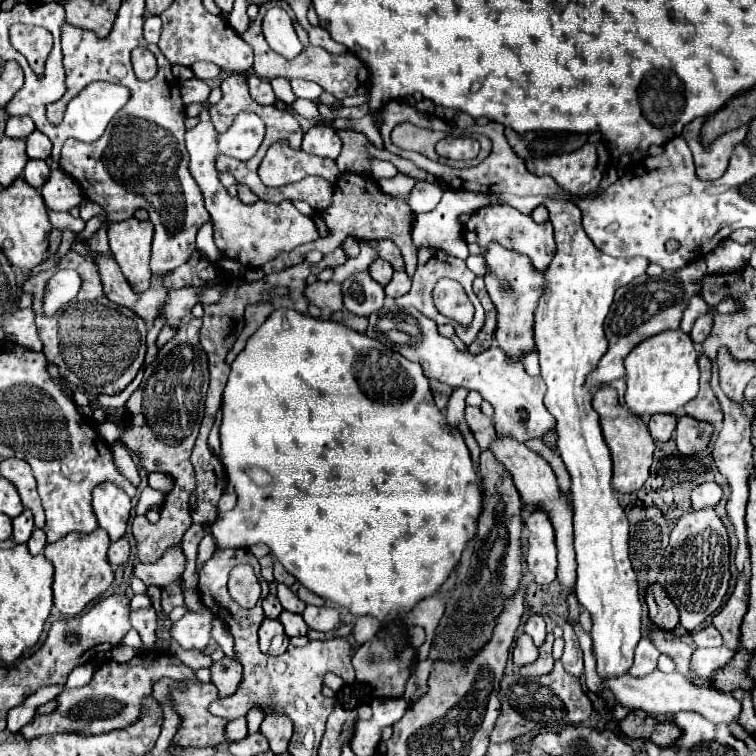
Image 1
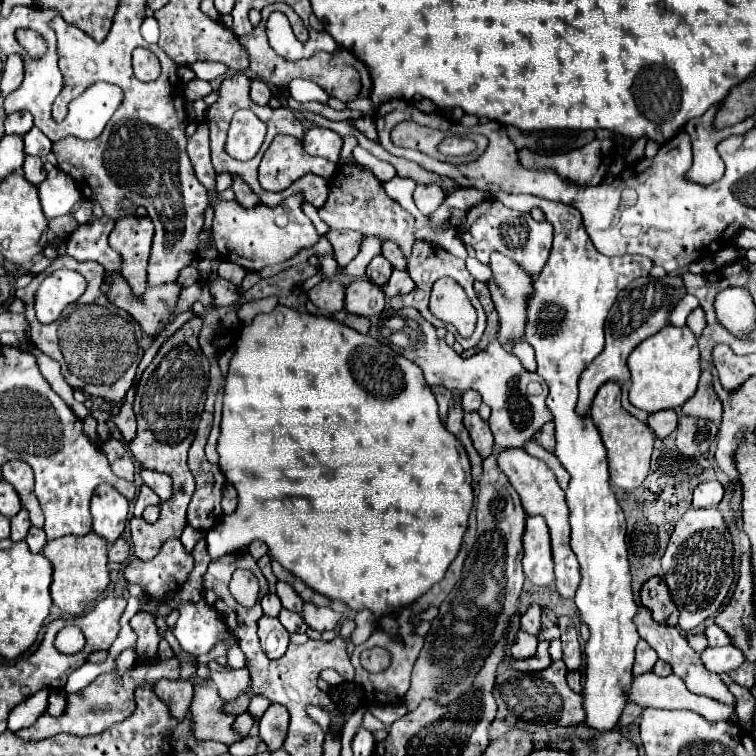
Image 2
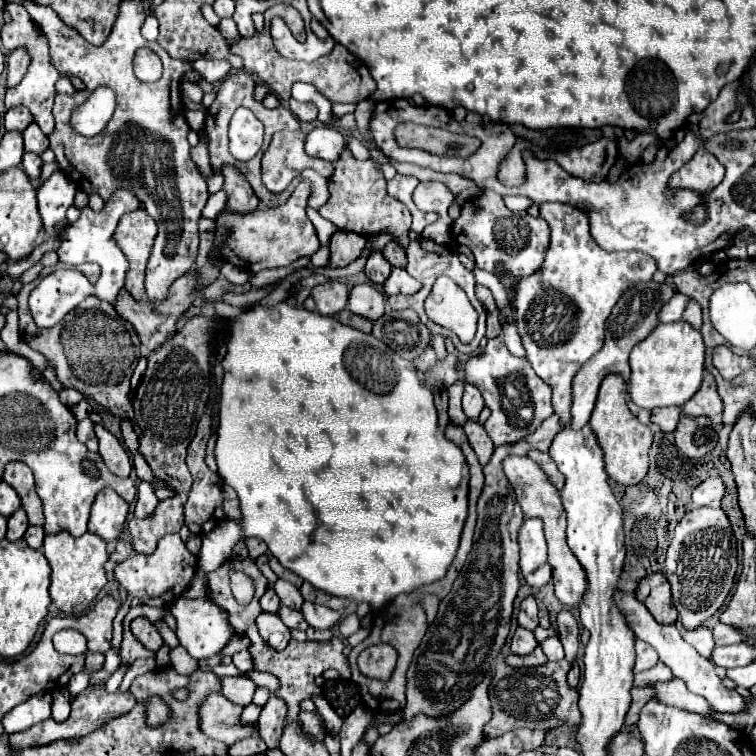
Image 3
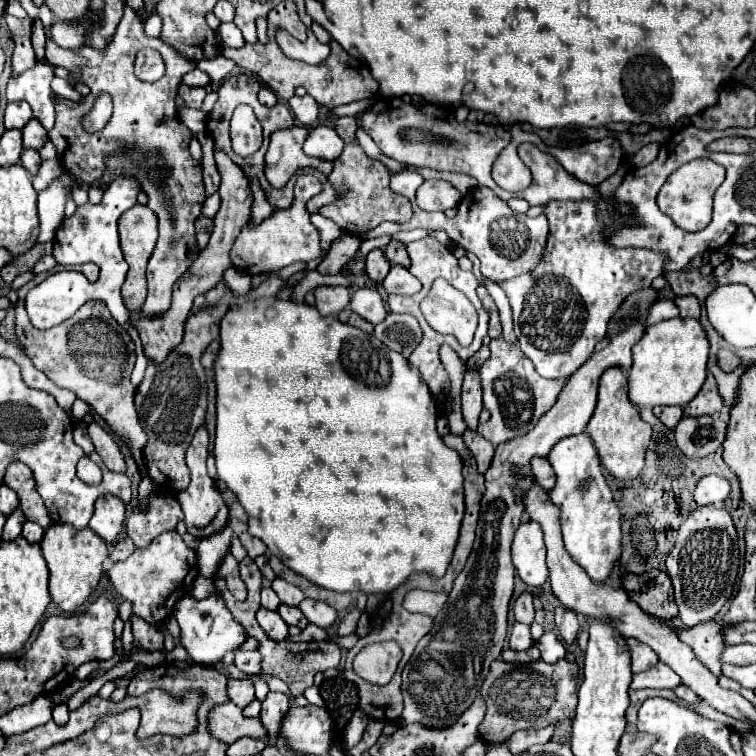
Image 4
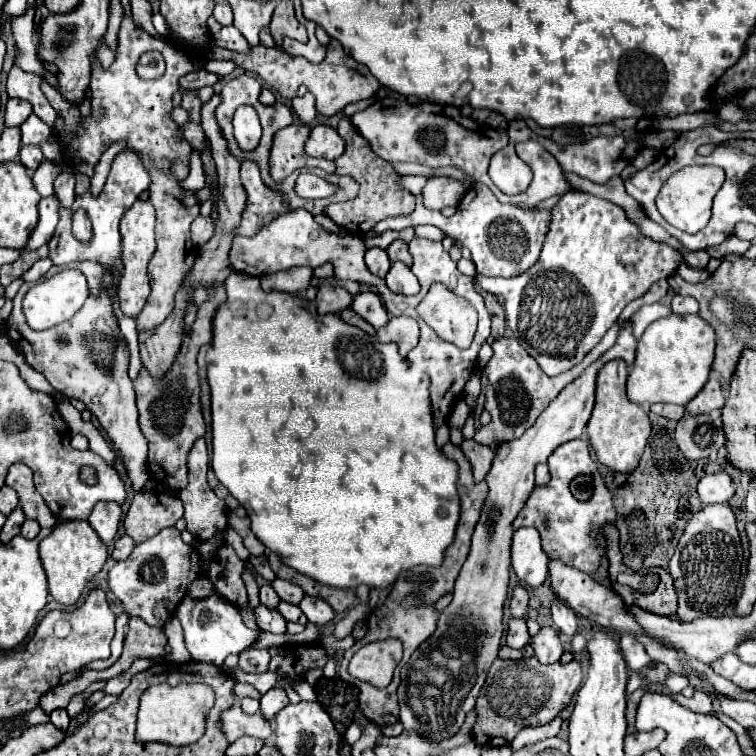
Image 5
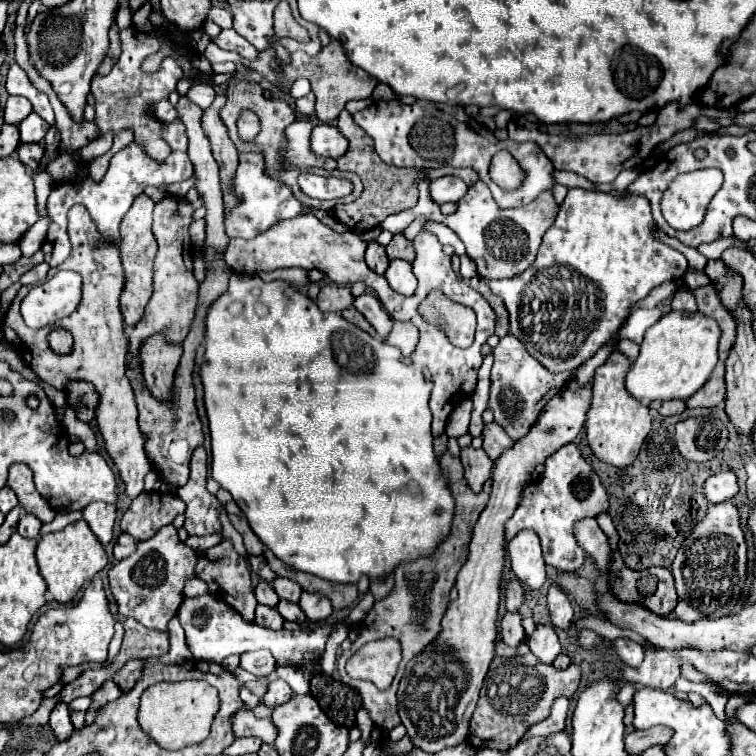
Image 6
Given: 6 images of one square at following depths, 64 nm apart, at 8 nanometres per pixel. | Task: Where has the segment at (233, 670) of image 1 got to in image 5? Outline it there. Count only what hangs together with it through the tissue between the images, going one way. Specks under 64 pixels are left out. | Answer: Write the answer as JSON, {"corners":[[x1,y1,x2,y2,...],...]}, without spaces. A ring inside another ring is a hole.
{"corners":[[236,682,236,684,234,684,234,696,236,696,238,700,242,700,242,698,260,700,262,697,261,694,258,694,258,690,256,690,252,684,242,684,242,682]]}

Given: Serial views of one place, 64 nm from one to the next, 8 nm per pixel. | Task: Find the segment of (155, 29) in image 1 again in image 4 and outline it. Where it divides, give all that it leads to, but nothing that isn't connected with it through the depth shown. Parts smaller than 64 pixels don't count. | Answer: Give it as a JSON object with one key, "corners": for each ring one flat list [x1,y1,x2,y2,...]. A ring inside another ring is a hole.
{"corners":[[148,14,148,18,146,18,144,24,144,32,146,32,146,36,158,38,158,36,160,36,160,30,162,30,162,20,160,20,156,14]]}

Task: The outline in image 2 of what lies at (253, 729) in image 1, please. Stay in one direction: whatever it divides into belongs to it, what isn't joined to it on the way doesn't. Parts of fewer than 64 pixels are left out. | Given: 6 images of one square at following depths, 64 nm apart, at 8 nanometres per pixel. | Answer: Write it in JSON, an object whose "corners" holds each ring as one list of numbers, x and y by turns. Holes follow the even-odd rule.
{"corners":[[254,696,254,698,252,698,248,710,254,714,254,722,256,722,256,724,258,724,258,720,262,718,262,712,264,712,266,708,268,708,268,700,266,700,264,696]]}

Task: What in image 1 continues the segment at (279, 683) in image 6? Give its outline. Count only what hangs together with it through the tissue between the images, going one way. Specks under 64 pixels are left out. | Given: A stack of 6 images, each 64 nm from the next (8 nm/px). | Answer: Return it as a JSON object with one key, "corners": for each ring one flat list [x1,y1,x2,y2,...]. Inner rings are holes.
{"corners":[[268,714,262,722,260,732,268,738,270,750,274,754,288,752,288,744,292,738,292,722,284,714]]}

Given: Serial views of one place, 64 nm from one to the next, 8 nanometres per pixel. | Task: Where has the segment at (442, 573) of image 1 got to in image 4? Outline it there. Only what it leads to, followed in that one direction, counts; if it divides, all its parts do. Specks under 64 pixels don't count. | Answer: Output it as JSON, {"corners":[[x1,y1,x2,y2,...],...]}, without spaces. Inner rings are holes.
{"corners":[[230,266,224,272,224,280,234,292,236,306,232,306,220,322,220,352,214,364,216,372,216,440,214,456,218,466,218,478,238,496,242,508,248,514,248,532,260,538,268,550,278,556,290,570,308,578,320,588,332,592,364,592,370,594,390,594,400,584,408,582,408,576,414,572,428,572,430,576,444,576,454,546,458,542,460,522,464,516,464,476,462,476,462,458,456,450,448,448,438,430,436,430,436,400,428,390,428,384,418,372,412,370,410,362,398,352,390,350,386,344,376,340,372,334,366,334,354,326,342,324,336,316,320,316,314,306,296,304,292,300,278,298,260,298,250,300,248,290,250,274,240,272],[220,530,200,542,196,556,202,576,212,578,216,574,216,564,220,564,220,556,226,556,230,552,230,542,232,530]]}

